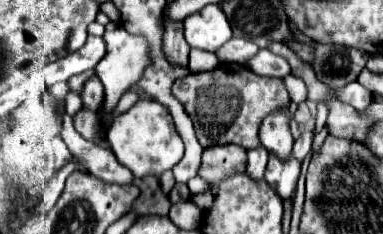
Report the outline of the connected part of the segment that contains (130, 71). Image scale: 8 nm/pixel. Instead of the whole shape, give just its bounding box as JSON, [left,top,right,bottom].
[95,22,149,118]

